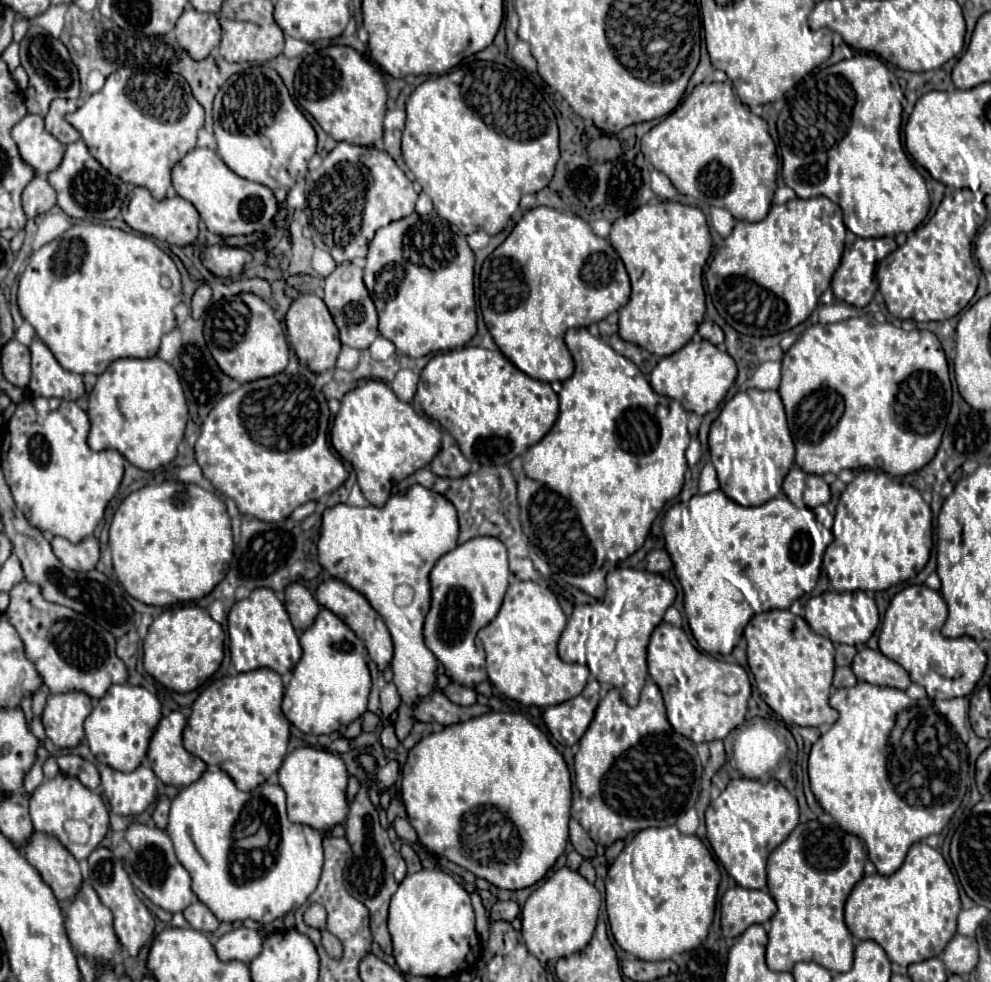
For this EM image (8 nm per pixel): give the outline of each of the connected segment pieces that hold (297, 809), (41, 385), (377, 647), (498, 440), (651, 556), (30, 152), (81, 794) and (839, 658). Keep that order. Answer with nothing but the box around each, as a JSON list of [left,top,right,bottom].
[[278,748,348,832],[28,336,84,400],[316,578,392,672],[414,346,558,466],[646,549,672,573],[12,114,66,174],[30,772,108,860],[835,644,856,666]]

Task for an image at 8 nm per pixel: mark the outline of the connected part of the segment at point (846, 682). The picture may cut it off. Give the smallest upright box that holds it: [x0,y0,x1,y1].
[834,668,856,688]

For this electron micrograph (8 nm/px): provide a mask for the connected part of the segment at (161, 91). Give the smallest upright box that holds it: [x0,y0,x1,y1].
[68,68,204,198]

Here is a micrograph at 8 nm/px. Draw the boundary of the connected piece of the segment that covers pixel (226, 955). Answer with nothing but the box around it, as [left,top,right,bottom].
[214,926,262,964]

